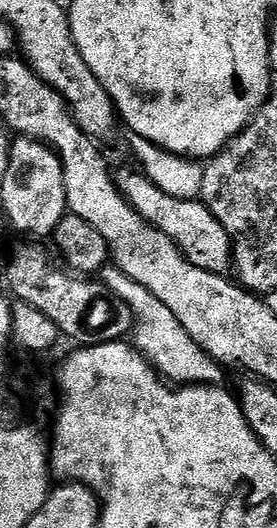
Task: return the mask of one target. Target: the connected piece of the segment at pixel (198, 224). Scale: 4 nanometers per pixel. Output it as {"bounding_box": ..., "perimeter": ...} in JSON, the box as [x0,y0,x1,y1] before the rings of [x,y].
{"bounding_box":[115,169,234,274],"perimeter":[[[132,169],[117,172],[115,179],[121,195],[138,211],[138,215],[142,215],[142,219],[146,219],[151,225],[158,227],[158,231],[166,234],[180,248],[185,259],[194,263],[194,267],[202,267],[202,271],[211,273],[227,274],[234,265],[232,239],[226,227],[222,227],[222,223],[214,219],[203,200],[166,195],[149,177],[145,177],[143,172]]]}

